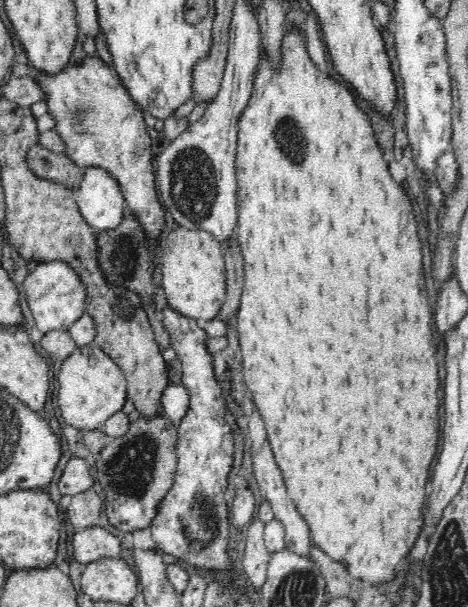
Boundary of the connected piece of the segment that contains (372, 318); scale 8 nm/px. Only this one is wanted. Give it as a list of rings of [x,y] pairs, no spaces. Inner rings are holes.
[[[284,22],[284,36],[280,60],[271,60],[260,46],[259,64],[252,80],[252,94],[237,123],[237,207],[238,220],[235,238],[244,256],[244,294],[237,310],[239,350],[245,387],[252,393],[260,408],[268,430],[268,440],[276,462],[284,474],[284,482],[292,502],[300,508],[308,522],[311,540],[332,560],[343,563],[350,575],[374,584],[390,582],[396,576],[400,558],[418,540],[420,506],[424,506],[428,472],[438,452],[438,436],[442,422],[438,422],[438,362],[434,360],[432,314],[428,306],[428,292],[424,286],[422,244],[418,240],[419,214],[401,185],[388,172],[383,150],[380,150],[369,117],[358,107],[350,88],[338,83],[312,62],[306,50],[305,37],[297,24]]]

